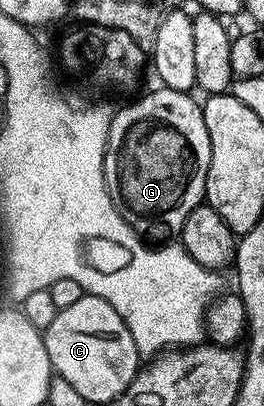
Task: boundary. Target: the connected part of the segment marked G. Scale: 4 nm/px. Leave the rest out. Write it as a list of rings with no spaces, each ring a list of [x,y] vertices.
[[[165,87],[157,88],[153,93],[148,93],[145,97],[138,98],[133,105],[128,105],[125,109],[120,110],[117,108],[113,112],[110,131],[108,132],[107,151],[104,152],[103,175],[106,179],[108,192],[112,194],[112,200],[116,202],[120,212],[124,214],[124,218],[132,224],[133,231],[139,233],[141,237],[149,242],[164,243],[180,234],[182,227],[186,223],[186,215],[190,215],[190,211],[194,211],[194,207],[198,207],[204,201],[206,175],[210,167],[210,135],[206,131],[206,119],[199,100],[195,101],[192,98],[194,96],[189,95],[187,92]]]

